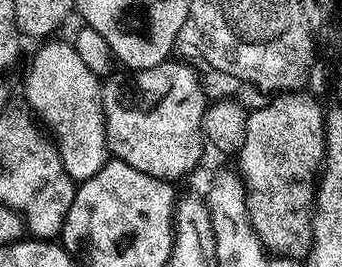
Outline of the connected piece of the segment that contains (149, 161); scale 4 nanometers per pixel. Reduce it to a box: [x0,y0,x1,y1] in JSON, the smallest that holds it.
[103,59,206,179]

